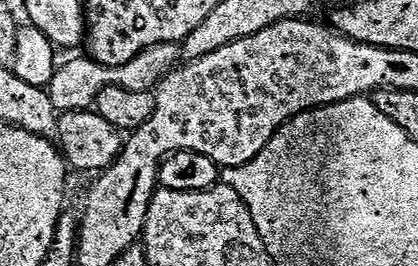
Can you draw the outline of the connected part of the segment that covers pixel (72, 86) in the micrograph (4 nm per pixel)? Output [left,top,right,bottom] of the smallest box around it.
[46,44,180,113]

